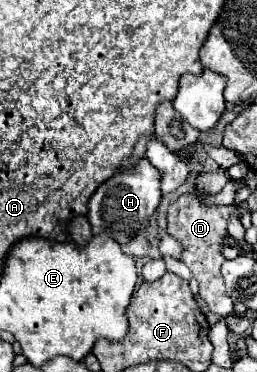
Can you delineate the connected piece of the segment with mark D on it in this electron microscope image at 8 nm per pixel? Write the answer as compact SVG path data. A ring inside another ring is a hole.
M192 191L186 193L182 197L178 197L166 215L168 221L168 235L172 235L180 245L182 245L182 255L180 261L194 273L198 285L200 285L200 297L206 301L208 309L218 313L218 315L232 315L232 299L226 295L224 291L224 279L220 275L220 267L224 263L222 257L222 247L224 247L224 239L228 237L226 231L226 221L230 217L230 213L234 211L232 205L228 207L208 207L206 203L208 193L204 191Z

